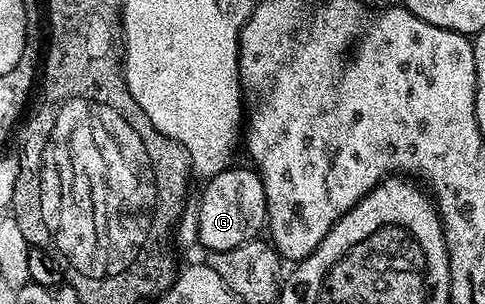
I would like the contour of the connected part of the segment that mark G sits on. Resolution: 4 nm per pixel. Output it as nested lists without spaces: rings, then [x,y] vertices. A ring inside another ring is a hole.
[[[228,165],[224,171],[218,171],[216,175],[211,176],[210,179],[206,180],[206,182],[202,184],[203,192],[199,195],[199,207],[197,206],[197,214],[199,217],[199,237],[197,243],[198,246],[203,246],[204,250],[224,252],[227,249],[236,248],[237,245],[245,245],[245,241],[253,241],[254,239],[260,238],[261,232],[264,230],[267,222],[267,202],[265,201],[265,189],[263,188],[263,182],[261,181],[258,171],[252,169],[250,166],[247,166],[248,168],[235,166],[236,165]]]

